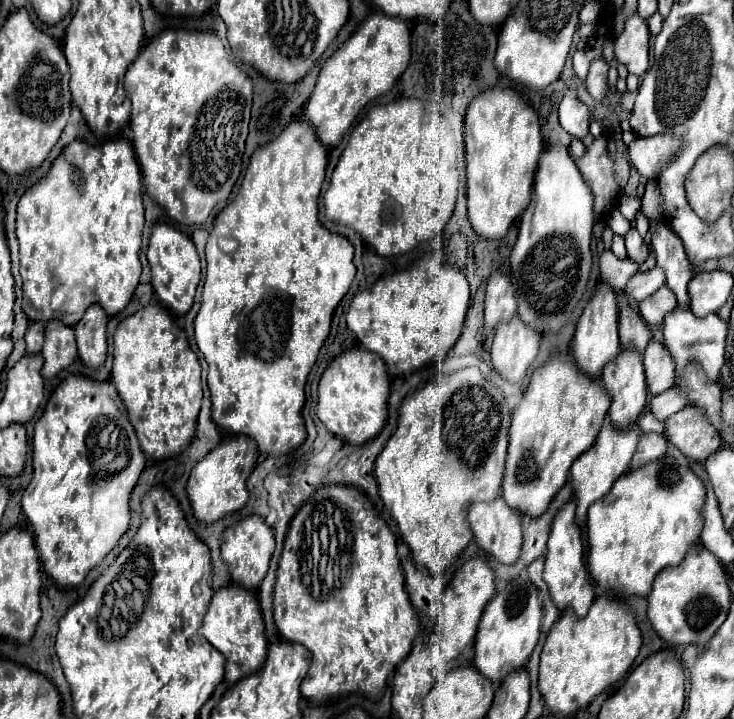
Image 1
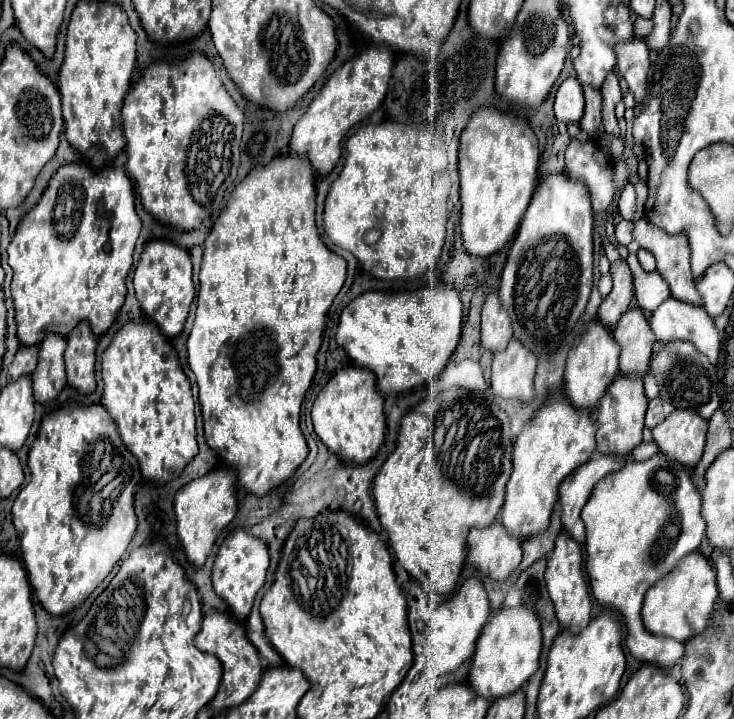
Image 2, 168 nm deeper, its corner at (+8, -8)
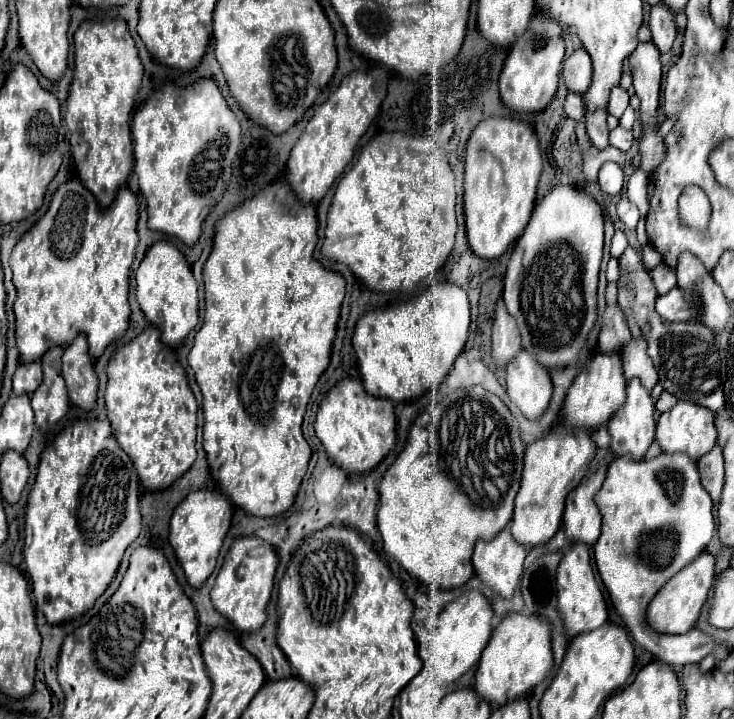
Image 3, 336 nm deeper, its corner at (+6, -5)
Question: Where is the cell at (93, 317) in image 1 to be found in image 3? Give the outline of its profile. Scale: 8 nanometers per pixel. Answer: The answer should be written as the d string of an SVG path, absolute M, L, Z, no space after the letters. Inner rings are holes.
M80 333L68 347L64 347L62 377L66 379L70 401L90 411L96 403L98 377L94 373L94 361L88 353L88 339L84 333Z

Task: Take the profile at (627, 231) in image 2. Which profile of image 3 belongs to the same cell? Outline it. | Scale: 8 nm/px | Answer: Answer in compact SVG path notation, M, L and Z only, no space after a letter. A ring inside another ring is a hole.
M620 201L616 205L616 209L618 209L618 219L626 225L626 229L636 229L636 223L640 219L638 209L632 203L628 203L628 201Z

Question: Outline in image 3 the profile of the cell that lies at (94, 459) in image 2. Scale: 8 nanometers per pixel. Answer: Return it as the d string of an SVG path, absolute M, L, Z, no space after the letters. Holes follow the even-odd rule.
M96 417L96 419L78 419L78 421L72 421L68 427L64 427L56 435L56 439L52 443L48 443L48 449L42 451L40 463L38 463L36 481L34 481L32 489L30 489L28 503L26 503L26 509L24 509L24 531L26 531L26 537L24 537L24 563L26 563L28 577L32 581L32 593L34 593L36 607L46 615L48 623L54 625L54 623L62 623L62 621L68 621L68 619L84 615L94 605L94 601L106 591L106 587L114 579L114 573L116 573L116 569L120 565L120 559L122 559L126 547L140 535L142 521L140 521L138 497L140 497L140 481L138 481L138 473L134 469L134 463L120 449L120 445L116 443L116 439L112 435L112 429L110 429L110 423L106 419L98 419Z

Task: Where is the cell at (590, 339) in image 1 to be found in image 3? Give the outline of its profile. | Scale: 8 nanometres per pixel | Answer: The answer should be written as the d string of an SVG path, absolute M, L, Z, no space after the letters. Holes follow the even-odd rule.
M596 351L592 361L576 375L572 381L566 401L564 401L564 423L570 427L584 427L584 429L598 429L598 425L606 425L614 411L626 399L626 379L622 375L622 359L618 353L602 353Z

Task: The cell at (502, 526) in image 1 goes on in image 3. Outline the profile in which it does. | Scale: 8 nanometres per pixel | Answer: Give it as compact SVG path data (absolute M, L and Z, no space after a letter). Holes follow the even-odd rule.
M508 529L494 539L478 539L474 545L472 565L476 575L502 597L512 597L524 567L526 547L516 543Z

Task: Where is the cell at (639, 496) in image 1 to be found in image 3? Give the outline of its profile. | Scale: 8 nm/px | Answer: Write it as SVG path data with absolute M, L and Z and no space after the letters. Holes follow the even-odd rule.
M662 453L650 461L646 459L634 461L630 455L622 455L608 465L606 479L600 487L600 493L596 495L596 505L602 515L602 533L594 545L596 569L608 591L610 603L614 605L616 613L624 619L632 639L642 649L650 651L652 655L656 655L662 663L670 667L700 663L714 649L714 643L706 633L698 629L690 629L684 635L660 635L650 625L646 625L646 619L644 619L644 601L650 601L670 577L674 577L680 569L692 563L706 549L706 545L710 543L714 535L716 525L714 525L714 515L712 515L712 499L700 485L696 463L682 453L678 455ZM658 545L670 545L670 549L660 553Z

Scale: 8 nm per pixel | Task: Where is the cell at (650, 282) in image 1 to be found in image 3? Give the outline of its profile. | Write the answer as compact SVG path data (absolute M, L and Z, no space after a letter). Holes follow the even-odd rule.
M606 305L598 347L606 353L618 353L626 341L630 341L630 329L622 309L618 305Z

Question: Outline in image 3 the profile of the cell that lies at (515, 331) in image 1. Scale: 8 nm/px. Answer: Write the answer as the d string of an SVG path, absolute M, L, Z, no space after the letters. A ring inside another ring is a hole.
M526 349L506 365L506 391L510 401L528 419L538 419L548 407L552 395L552 381L548 369L538 365L534 355Z

